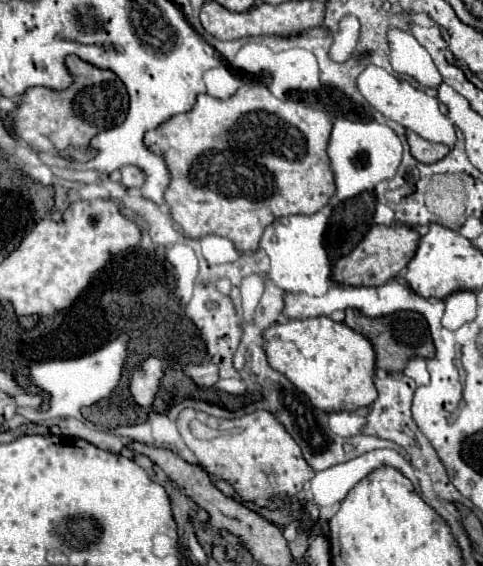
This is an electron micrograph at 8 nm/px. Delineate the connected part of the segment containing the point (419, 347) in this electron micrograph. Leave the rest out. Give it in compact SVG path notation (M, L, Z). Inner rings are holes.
M346 309L346 321L344 321L350 329L362 333L364 337L368 337L374 345L376 351L376 365L386 369L386 371L402 371L406 367L406 363L410 361L410 357L432 357L434 355L434 345L432 345L432 337L428 331L428 323L420 313L414 311L400 311L394 315L386 315L386 317L366 317L360 311L354 309Z

